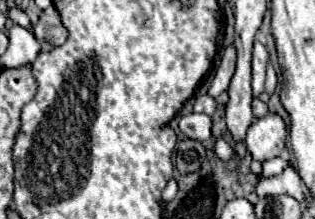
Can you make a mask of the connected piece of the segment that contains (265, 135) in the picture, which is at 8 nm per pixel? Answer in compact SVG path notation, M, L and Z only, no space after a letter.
M267 114L263 118L257 118L251 128L247 130L247 150L253 156L253 160L265 162L281 154L285 148L285 122L277 114Z

